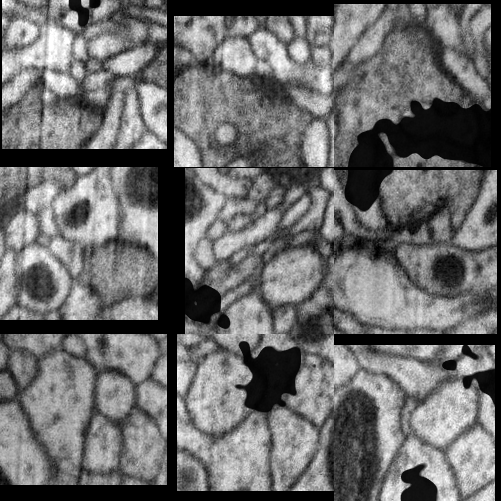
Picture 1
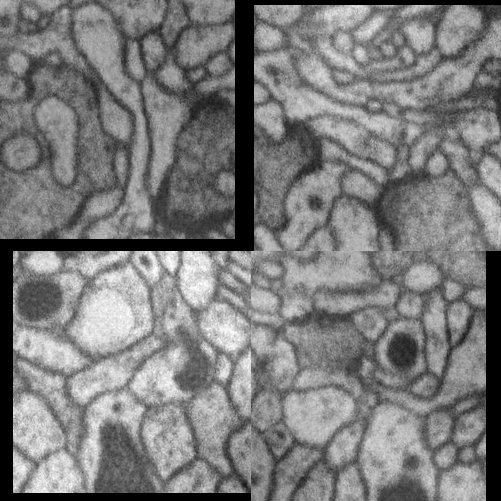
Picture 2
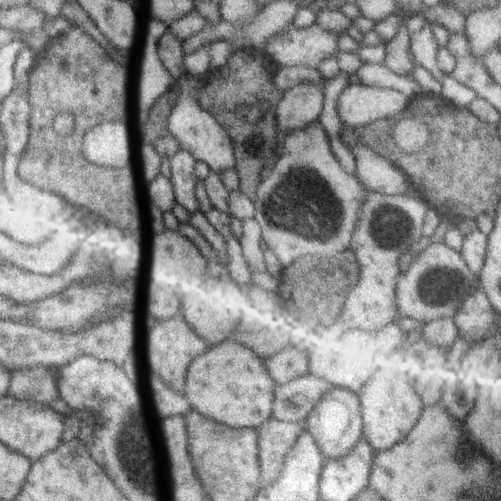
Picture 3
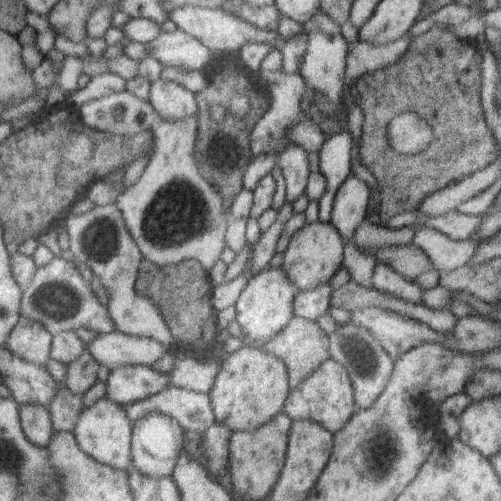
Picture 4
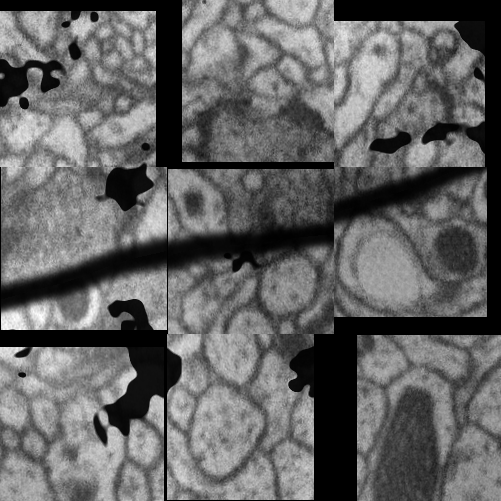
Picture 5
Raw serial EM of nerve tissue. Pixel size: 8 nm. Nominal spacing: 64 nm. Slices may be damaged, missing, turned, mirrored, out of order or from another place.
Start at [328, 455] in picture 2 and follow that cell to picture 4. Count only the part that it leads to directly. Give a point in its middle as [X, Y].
[158, 440]

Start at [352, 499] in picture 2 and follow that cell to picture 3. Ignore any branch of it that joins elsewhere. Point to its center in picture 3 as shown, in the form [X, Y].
[344, 476]

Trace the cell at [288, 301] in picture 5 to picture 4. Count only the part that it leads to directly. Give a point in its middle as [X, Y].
[317, 252]

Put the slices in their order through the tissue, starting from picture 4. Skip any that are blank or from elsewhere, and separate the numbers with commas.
4, 3, 1, 5, 2

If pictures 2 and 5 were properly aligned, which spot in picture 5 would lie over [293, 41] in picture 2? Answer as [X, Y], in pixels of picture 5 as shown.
[227, 23]

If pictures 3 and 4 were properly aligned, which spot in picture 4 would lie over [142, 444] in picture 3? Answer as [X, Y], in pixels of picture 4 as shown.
[383, 443]

